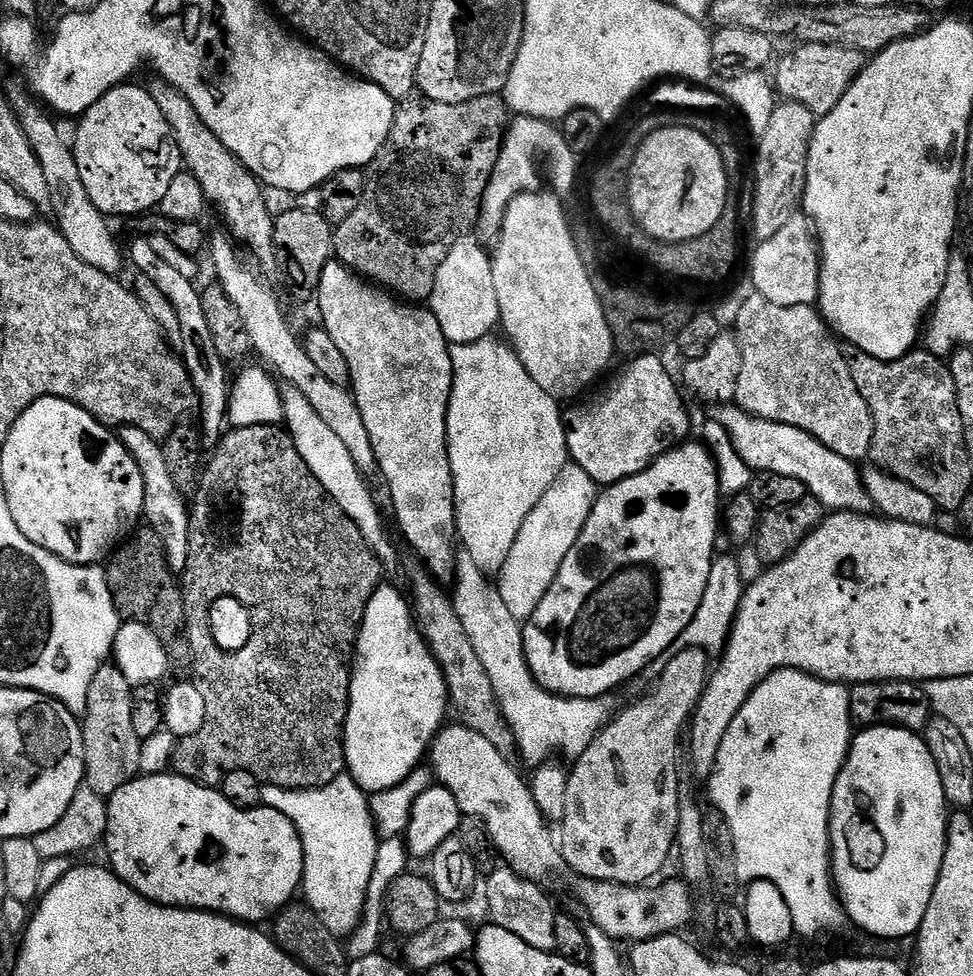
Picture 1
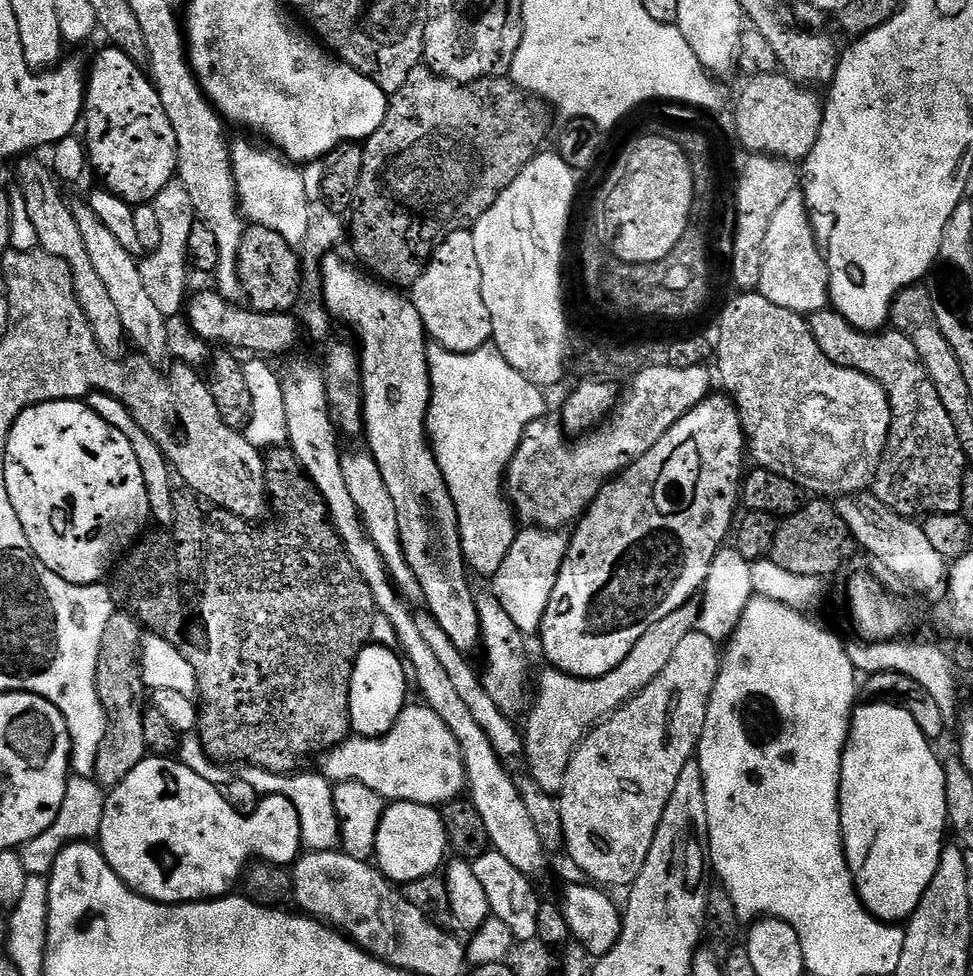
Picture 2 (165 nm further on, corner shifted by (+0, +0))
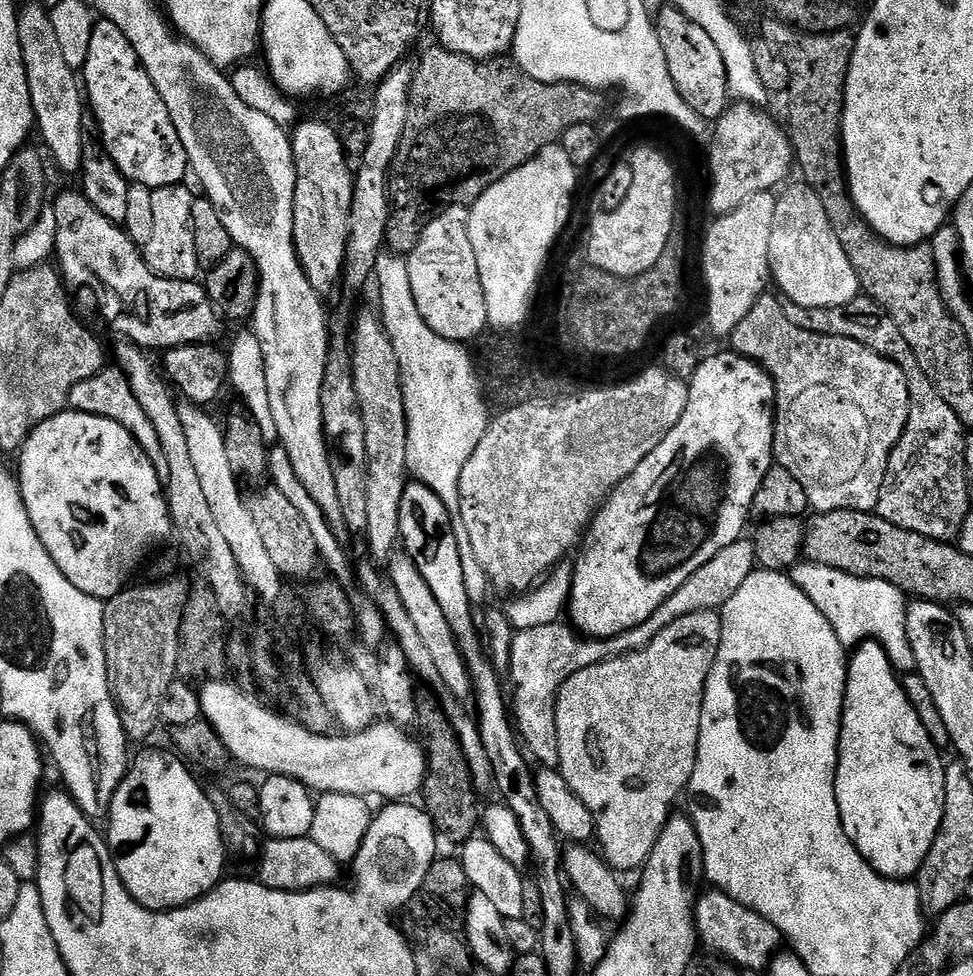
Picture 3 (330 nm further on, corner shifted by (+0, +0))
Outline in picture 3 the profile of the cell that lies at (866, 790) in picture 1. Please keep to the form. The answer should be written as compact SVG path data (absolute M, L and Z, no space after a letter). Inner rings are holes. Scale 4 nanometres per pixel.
M865 640L863 644L859 645L851 653L850 659L847 661L847 666L848 681L846 682L846 690L844 691L844 713L840 719L840 753L838 754L838 762L836 763L836 801L838 802L838 810L842 818L842 826L844 827L846 838L850 838L850 842L858 850L858 854L862 854L864 861L879 876L886 876L889 880L907 881L919 873L922 862L926 858L926 854L938 834L938 826L942 822L946 760L940 757L943 756L941 749L934 746L930 734L926 734L926 726L922 726L922 722L918 722L918 714L914 714L914 706L910 706L910 702L904 693L901 677L898 675L896 669L893 668L886 650L877 640Z

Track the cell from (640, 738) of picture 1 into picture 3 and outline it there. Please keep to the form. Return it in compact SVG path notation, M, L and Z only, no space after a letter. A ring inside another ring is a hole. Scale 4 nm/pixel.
M719 611L686 614L686 618L666 626L642 650L578 670L556 696L558 770L592 815L595 843L600 843L598 848L608 867L617 873L643 869L654 850L654 842L658 842L668 817L673 815L676 799L691 785L704 691L721 642Z

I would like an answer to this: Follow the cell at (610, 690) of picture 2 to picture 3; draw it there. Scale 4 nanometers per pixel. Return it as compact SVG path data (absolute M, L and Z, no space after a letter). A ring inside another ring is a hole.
M741 538L723 548L714 558L710 558L710 562L706 562L706 566L702 566L702 570L690 574L690 578L686 578L686 582L682 582L682 586L678 586L678 590L674 590L674 594L670 594L670 598L666 598L666 602L662 602L662 606L658 606L658 610L654 610L654 614L650 614L650 618L646 618L646 622L634 626L629 632L612 636L609 640L580 638L576 644L577 633L564 622L534 626L534 630L517 631L512 638L512 654L509 658L507 675L512 678L512 684L510 680L510 712L514 717L514 727L527 755L537 765L559 769L556 696L560 693L561 686L574 673L578 670L586 670L595 664L612 660L616 656L629 656L632 652L642 650L647 644L654 642L654 638L658 638L658 634L662 634L662 630L666 630L666 626L670 626L678 618L686 618L686 614L715 612L723 609L724 604L730 602L730 598L734 598L734 594L738 594L738 586L742 586L742 582L746 582L746 578L750 578L750 574L757 571L757 568L755 543L751 539Z

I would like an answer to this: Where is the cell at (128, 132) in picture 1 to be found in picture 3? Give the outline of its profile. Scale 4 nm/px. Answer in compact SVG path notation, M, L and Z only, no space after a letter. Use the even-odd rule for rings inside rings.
M97 19L94 34L90 34L90 54L86 54L82 69L82 84L86 89L91 115L95 116L100 124L100 138L104 148L110 158L114 158L118 170L122 170L128 181L154 189L174 186L185 179L184 175L189 175L188 155L178 138L178 130L174 130L174 122L170 122L166 102L162 102L154 82L150 82L146 70L140 64L138 54L134 54L134 46L130 46L126 34L122 34L122 30L114 26L114 22Z

